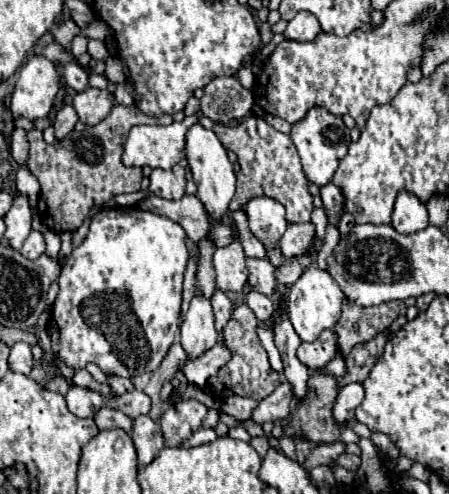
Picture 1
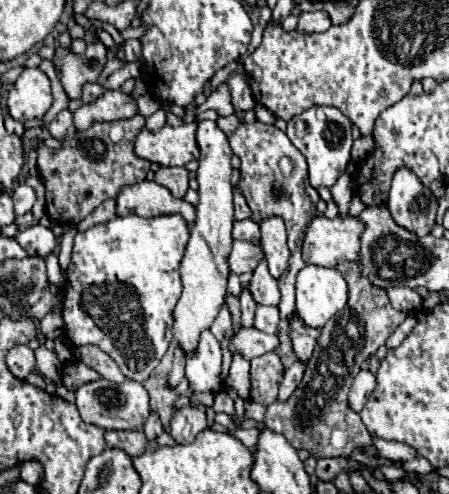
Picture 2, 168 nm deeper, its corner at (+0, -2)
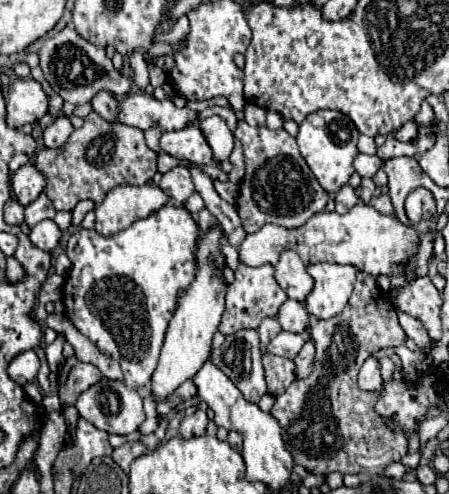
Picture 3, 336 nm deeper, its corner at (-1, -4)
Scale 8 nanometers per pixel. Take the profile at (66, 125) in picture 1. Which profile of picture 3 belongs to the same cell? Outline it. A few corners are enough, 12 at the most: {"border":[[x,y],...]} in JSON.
{"border":[[69,118],[45,128],[47,148],[61,148],[75,128]]}

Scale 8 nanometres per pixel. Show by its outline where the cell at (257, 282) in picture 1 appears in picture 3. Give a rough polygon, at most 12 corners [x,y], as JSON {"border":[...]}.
{"border":[[241,266],[227,284],[223,334],[259,328],[287,300],[273,266]]}

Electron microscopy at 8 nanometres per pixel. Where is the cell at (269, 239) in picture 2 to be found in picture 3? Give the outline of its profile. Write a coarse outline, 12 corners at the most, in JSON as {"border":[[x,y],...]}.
{"border":[[283,250],[275,280],[289,298],[303,302],[313,288],[305,264]]}

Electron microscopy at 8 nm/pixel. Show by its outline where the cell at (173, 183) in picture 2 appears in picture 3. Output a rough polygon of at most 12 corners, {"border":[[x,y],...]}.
{"border":[[185,166],[163,174],[159,188],[181,206],[193,192]]}

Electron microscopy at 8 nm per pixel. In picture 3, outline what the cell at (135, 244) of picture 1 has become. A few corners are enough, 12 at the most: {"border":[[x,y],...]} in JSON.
{"border":[[165,204],[79,228],[67,318],[129,388],[157,368],[199,228]]}

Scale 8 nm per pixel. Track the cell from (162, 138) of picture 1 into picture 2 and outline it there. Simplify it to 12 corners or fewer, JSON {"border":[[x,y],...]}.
{"border":[[196,122],[136,136],[136,156],[186,166],[200,156]]}

